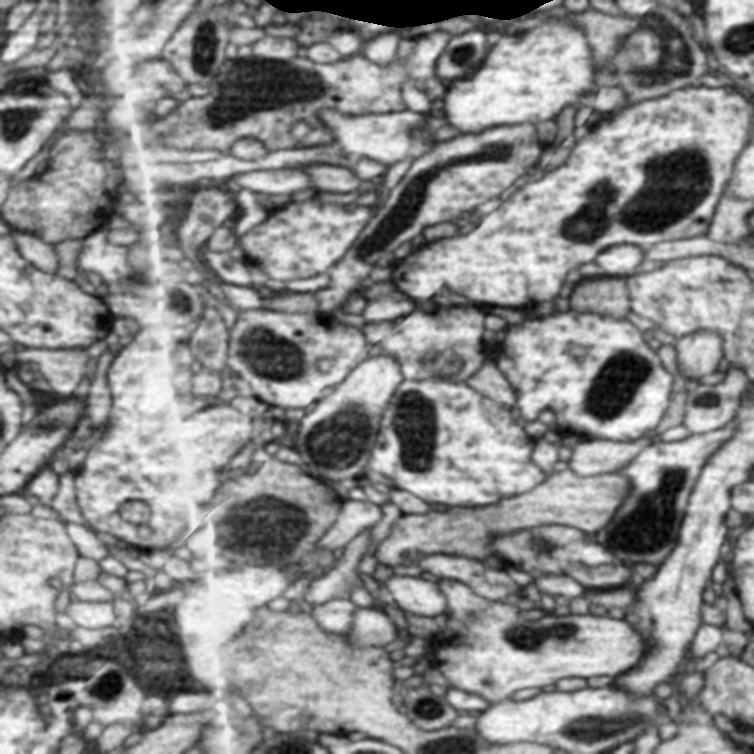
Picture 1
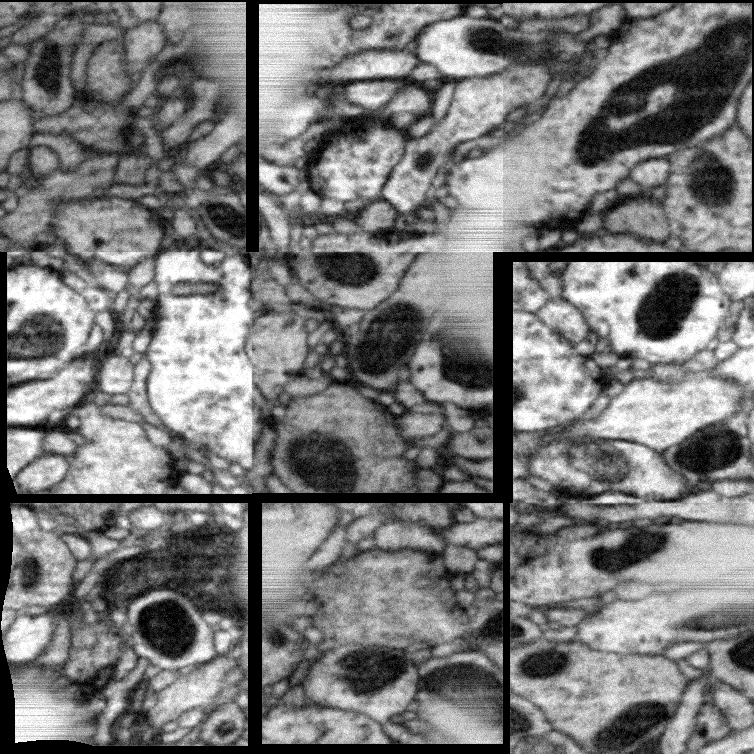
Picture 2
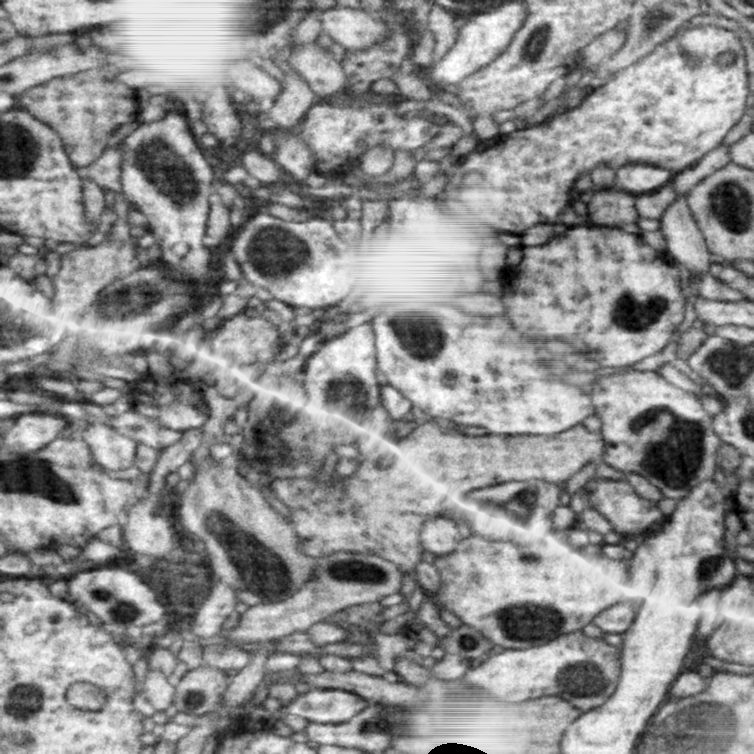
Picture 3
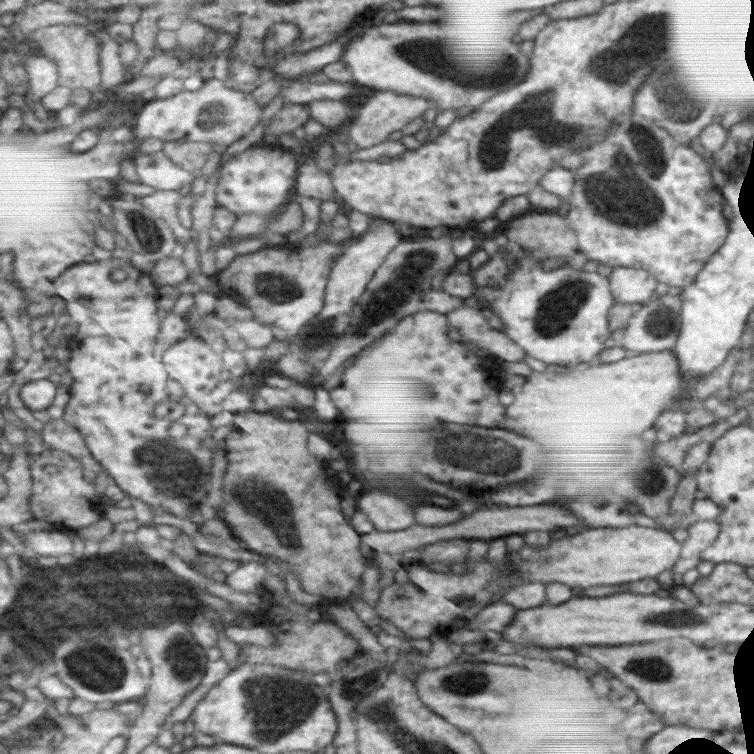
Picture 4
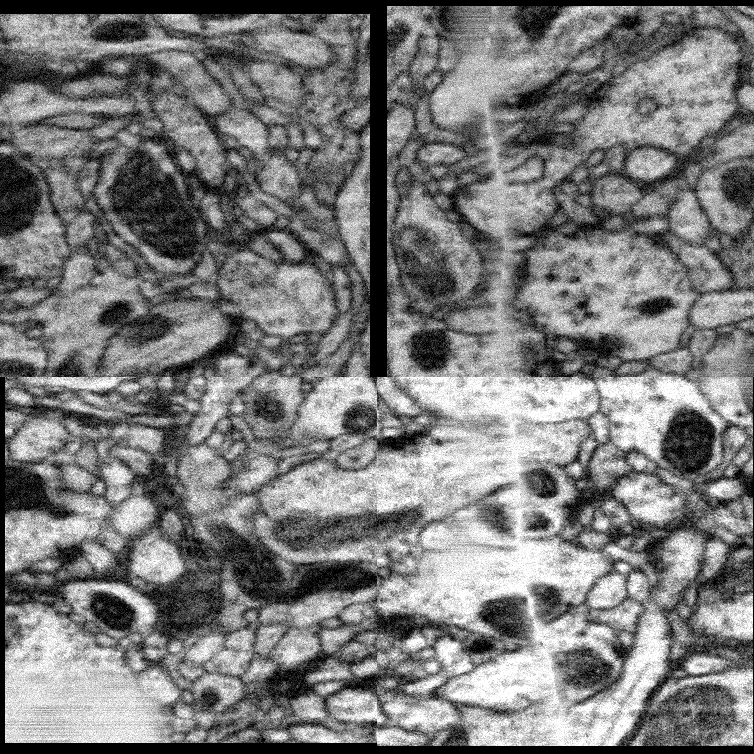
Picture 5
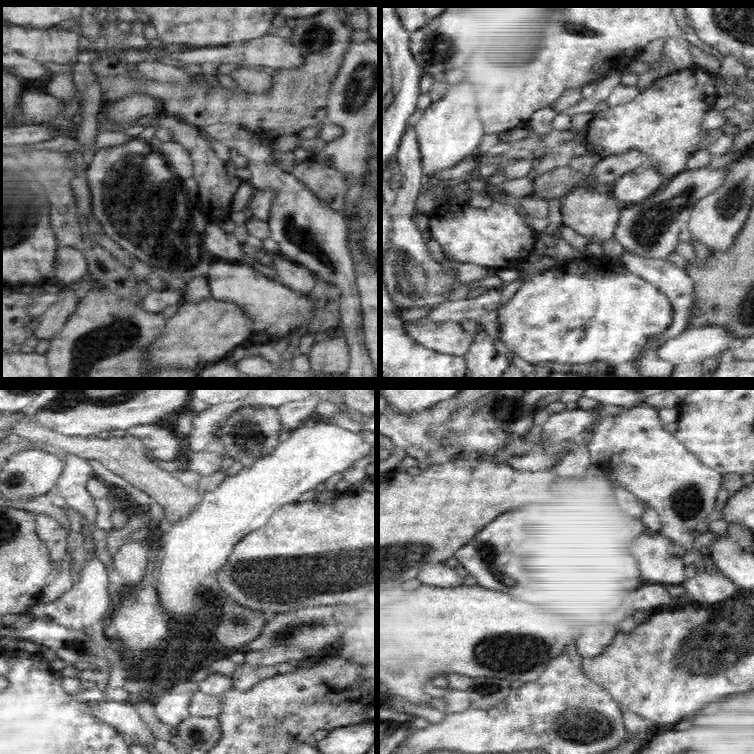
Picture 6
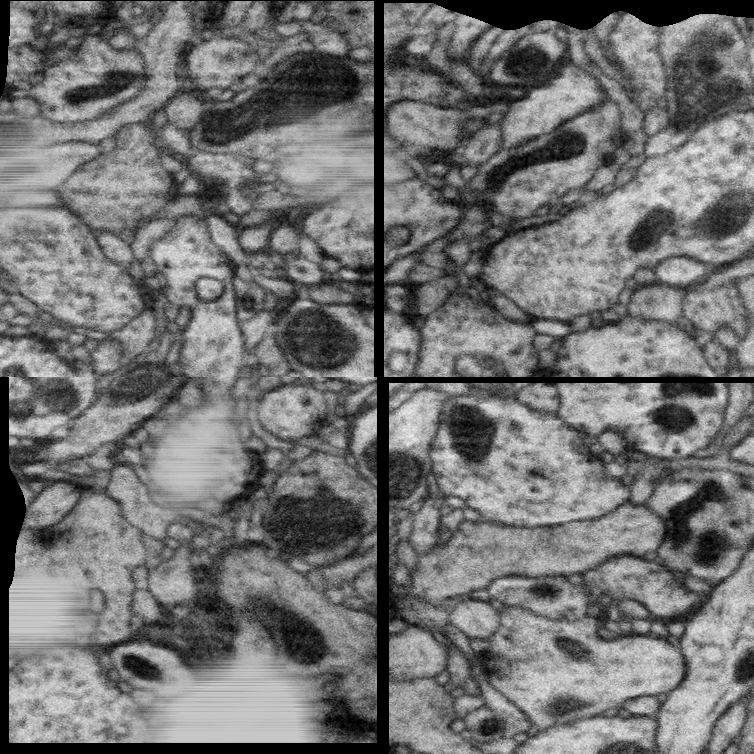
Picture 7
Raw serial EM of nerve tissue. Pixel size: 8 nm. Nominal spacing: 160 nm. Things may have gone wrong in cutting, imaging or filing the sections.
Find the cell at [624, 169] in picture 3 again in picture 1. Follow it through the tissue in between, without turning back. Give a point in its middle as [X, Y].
[618, 261]

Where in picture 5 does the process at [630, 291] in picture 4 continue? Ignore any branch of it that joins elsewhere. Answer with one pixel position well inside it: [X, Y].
[729, 193]

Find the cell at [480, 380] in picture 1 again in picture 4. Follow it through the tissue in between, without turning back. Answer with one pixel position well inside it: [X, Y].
[472, 324]

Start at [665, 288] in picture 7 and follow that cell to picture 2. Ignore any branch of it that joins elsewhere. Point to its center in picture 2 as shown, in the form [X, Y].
[644, 217]

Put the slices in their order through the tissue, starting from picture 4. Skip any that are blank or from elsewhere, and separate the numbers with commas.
4, 2, 1, 7, 3, 5, 6

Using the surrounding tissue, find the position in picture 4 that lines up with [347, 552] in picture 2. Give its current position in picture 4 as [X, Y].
[261, 583]

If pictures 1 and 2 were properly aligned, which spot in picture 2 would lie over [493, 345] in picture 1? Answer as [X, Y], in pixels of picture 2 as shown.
[546, 272]

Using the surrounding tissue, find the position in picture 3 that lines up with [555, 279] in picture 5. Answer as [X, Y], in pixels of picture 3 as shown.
[545, 278]

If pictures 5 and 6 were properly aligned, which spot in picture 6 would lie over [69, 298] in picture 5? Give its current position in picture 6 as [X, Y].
[69, 311]

